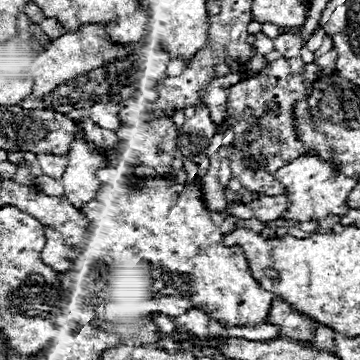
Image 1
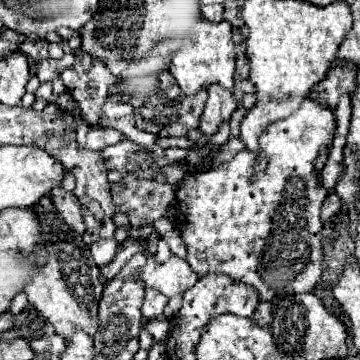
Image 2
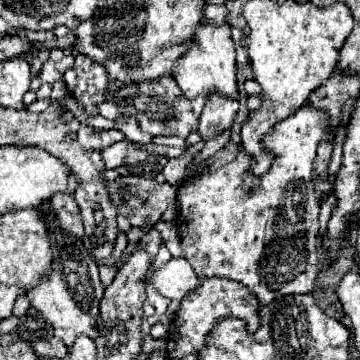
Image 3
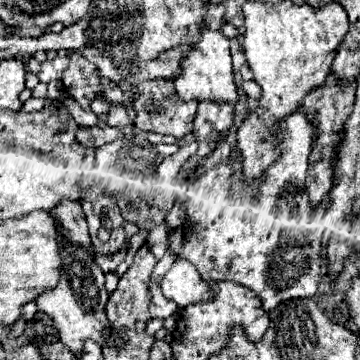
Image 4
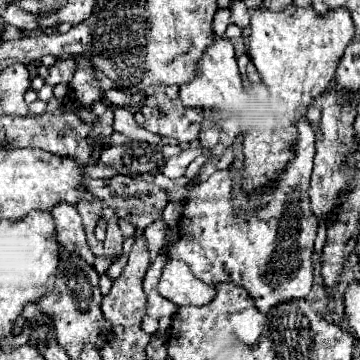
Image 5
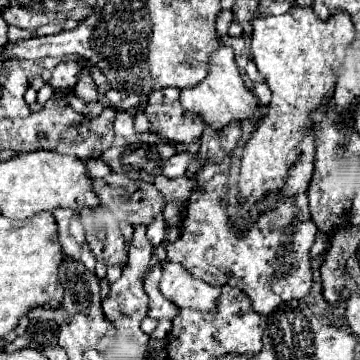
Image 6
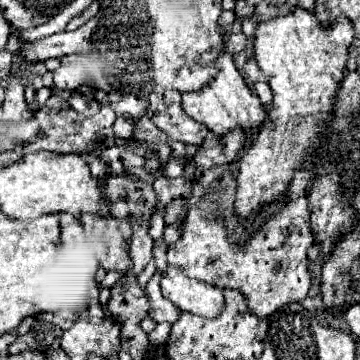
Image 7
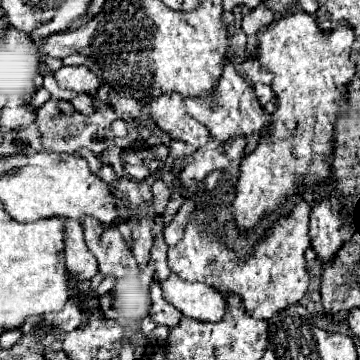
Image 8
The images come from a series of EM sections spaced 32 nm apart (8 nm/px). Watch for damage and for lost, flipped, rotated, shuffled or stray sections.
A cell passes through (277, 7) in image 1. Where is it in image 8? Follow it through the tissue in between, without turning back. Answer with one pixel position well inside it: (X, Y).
(14, 116)

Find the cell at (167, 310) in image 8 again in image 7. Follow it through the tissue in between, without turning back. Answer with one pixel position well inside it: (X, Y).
(162, 311)

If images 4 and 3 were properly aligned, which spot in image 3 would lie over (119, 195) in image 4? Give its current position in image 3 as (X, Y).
(114, 194)

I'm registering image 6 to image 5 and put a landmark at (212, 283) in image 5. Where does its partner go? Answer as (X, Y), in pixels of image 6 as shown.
(212, 283)

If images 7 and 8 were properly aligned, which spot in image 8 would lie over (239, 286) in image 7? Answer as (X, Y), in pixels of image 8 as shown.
(239, 286)

